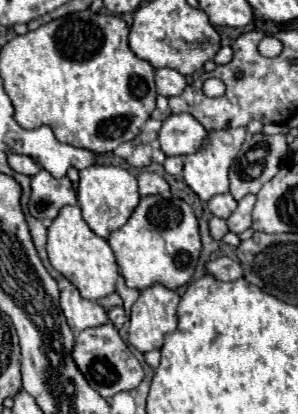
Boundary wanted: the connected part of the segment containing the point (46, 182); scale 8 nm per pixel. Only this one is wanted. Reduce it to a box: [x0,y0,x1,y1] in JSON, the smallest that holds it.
[30,170,76,220]

